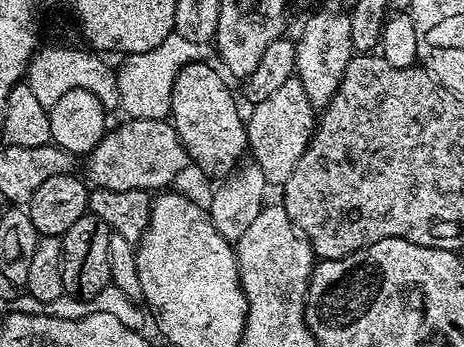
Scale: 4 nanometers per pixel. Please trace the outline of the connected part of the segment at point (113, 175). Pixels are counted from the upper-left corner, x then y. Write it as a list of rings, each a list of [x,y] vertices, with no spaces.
[[[123,119],[118,129],[107,131],[94,149],[86,153],[85,179],[94,188],[104,190],[166,190],[185,168],[186,147],[180,142],[173,123],[164,120]]]

